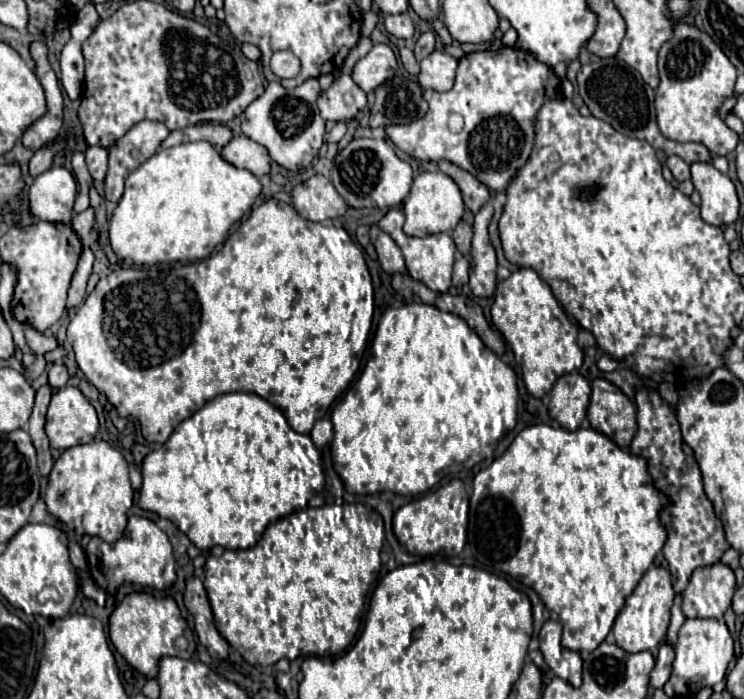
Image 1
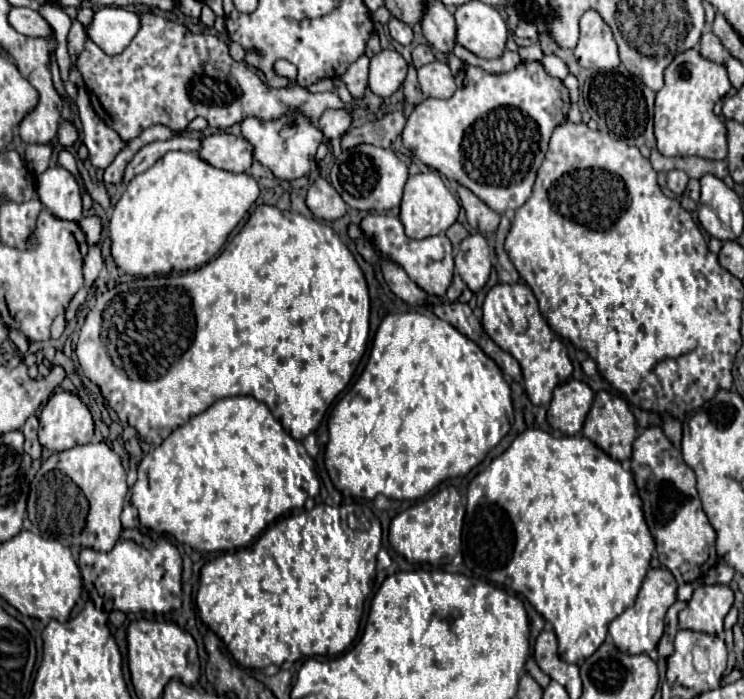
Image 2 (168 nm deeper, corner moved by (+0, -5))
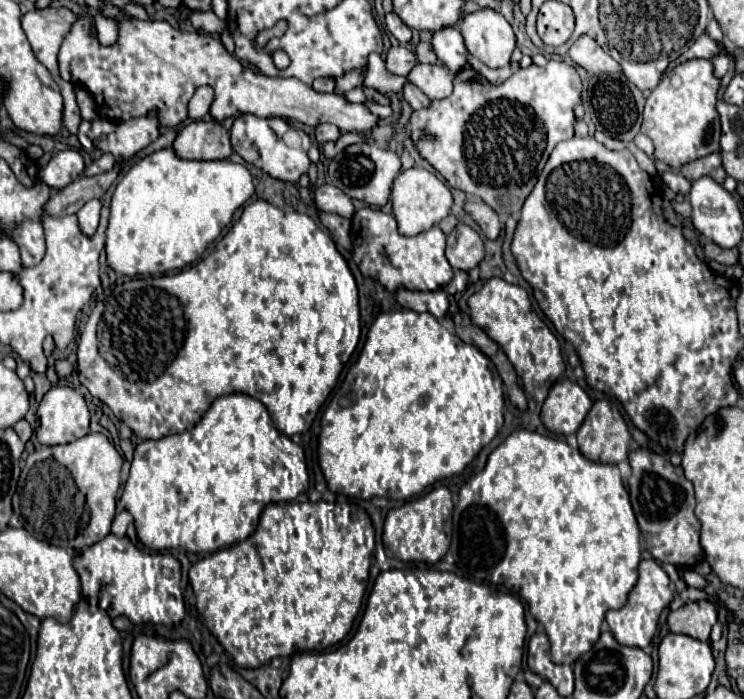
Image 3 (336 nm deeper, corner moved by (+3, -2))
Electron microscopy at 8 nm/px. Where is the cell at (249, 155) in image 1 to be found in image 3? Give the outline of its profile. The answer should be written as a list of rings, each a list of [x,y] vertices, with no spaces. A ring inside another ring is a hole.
[[[193,121],[187,125],[173,143],[175,153],[181,159],[199,159],[199,161],[217,161],[229,159],[233,153],[229,133],[221,123]]]

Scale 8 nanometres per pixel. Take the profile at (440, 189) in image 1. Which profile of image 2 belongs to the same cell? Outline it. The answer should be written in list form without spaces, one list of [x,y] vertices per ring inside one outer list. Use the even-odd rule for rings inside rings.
[[[428,172],[428,174],[416,174],[416,176],[408,178],[408,182],[404,186],[404,198],[400,204],[400,220],[404,224],[408,238],[420,240],[426,236],[446,232],[456,222],[458,210],[460,210],[460,206],[458,206],[454,194],[442,182],[440,174]]]

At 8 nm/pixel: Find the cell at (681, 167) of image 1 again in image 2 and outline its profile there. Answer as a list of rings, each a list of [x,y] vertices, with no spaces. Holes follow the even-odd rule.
[[[670,170],[670,172],[668,172],[668,188],[670,188],[676,196],[684,194],[686,184],[688,184],[686,172],[682,172],[682,170]]]

